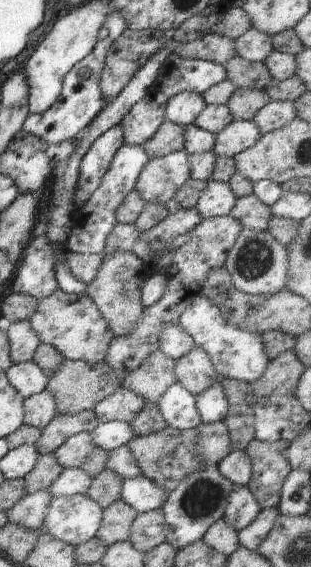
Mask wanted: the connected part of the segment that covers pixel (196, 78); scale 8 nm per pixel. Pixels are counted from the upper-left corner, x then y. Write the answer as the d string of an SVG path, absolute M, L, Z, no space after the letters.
M172 52L155 78L152 91L161 92L167 99L183 92L202 95L223 80L227 80L227 74L222 65L207 60L182 58Z

